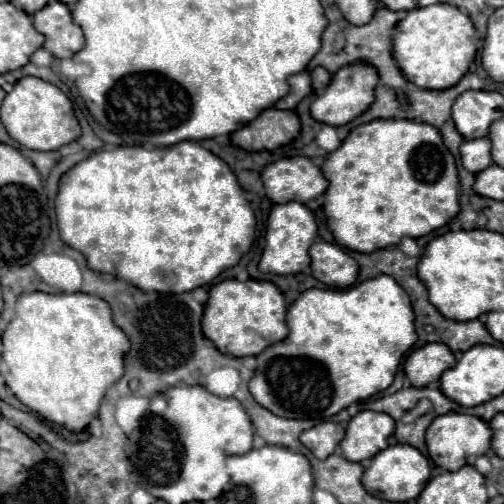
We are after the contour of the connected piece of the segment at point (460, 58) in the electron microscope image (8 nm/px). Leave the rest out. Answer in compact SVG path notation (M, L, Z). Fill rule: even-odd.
M434 4L406 12L406 18L394 28L394 60L402 74L420 88L452 88L470 68L476 56L478 32L468 14L452 4Z

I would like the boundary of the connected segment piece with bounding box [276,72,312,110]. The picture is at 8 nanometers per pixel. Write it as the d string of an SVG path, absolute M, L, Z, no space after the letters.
M300 72L300 74L296 74L296 76L290 76L290 78L288 78L288 84L290 84L290 94L276 102L276 106L282 108L282 110L294 110L296 104L312 92L310 74L308 74L308 72Z

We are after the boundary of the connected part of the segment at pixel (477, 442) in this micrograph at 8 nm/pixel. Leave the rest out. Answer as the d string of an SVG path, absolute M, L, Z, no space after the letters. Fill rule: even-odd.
M456 412L436 416L426 430L426 444L432 462L450 472L460 470L464 464L474 464L476 458L484 456L490 450L490 438L492 438L492 430L488 422L476 416L456 414Z

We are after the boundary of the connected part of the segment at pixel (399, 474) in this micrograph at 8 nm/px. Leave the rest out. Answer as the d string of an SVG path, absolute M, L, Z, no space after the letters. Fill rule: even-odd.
M396 444L396 446L388 446L384 452L378 452L370 466L364 470L362 476L362 484L364 488L380 498L380 500L388 500L388 502L408 502L420 496L420 492L424 490L424 486L430 480L430 462L426 456L420 454L420 450L416 450L414 446L408 444Z

